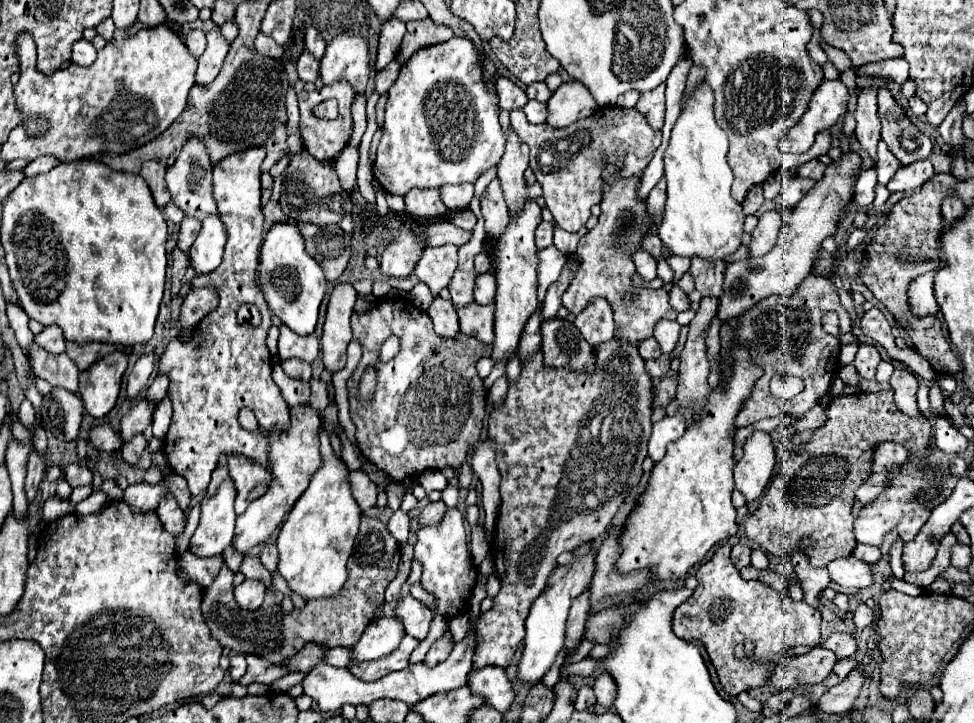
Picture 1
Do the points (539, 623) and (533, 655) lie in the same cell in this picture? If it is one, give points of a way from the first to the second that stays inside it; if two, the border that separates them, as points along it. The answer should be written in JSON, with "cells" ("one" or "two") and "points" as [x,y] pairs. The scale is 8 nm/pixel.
{"cells":"one","points":[[535,640]]}

